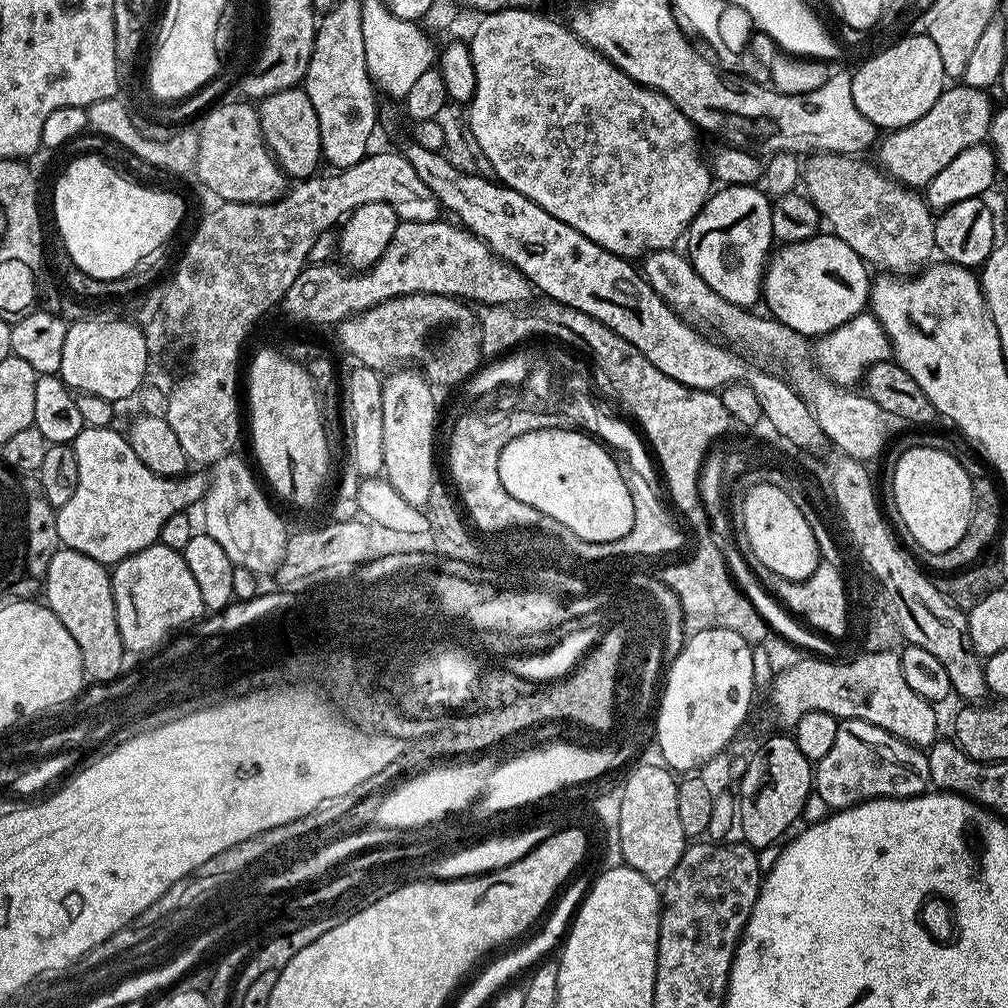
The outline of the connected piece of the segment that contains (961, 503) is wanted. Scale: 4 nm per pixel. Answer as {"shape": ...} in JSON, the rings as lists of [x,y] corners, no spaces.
{"shape":[[[908,448],[897,458],[892,472],[894,511],[902,514],[911,543],[916,543],[921,553],[958,546],[972,517],[972,482],[967,470],[940,448]]]}

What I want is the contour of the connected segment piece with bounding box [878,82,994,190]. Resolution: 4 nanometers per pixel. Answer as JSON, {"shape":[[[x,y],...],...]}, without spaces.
{"shape":[[[963,82],[953,84],[956,84],[953,88],[952,85],[945,87],[938,102],[934,102],[934,106],[930,106],[930,110],[926,110],[926,114],[922,114],[918,122],[889,131],[885,135],[888,137],[879,141],[879,167],[893,180],[913,190],[927,189],[934,174],[938,174],[942,166],[954,162],[954,158],[958,158],[962,150],[983,144],[989,139],[994,115],[992,100],[988,97],[991,95],[985,89],[971,88]]]}

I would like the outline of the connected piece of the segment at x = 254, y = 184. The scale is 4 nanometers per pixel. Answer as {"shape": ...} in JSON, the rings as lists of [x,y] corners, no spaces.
{"shape":[[[241,101],[213,105],[203,117],[194,176],[223,203],[272,204],[287,191],[288,178],[264,142],[259,109]]]}

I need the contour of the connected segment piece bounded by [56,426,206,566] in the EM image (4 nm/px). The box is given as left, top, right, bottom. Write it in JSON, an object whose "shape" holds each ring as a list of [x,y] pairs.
{"shape":[[[84,427],[78,438],[71,443],[74,454],[78,458],[78,486],[74,490],[70,502],[62,506],[56,513],[58,538],[65,548],[73,548],[90,558],[94,558],[105,566],[115,566],[128,556],[146,550],[157,543],[162,534],[162,526],[174,518],[174,514],[191,509],[191,504],[203,501],[206,491],[205,477],[185,474],[179,478],[159,476],[145,466],[142,458],[134,454],[127,435],[111,427]]]}

